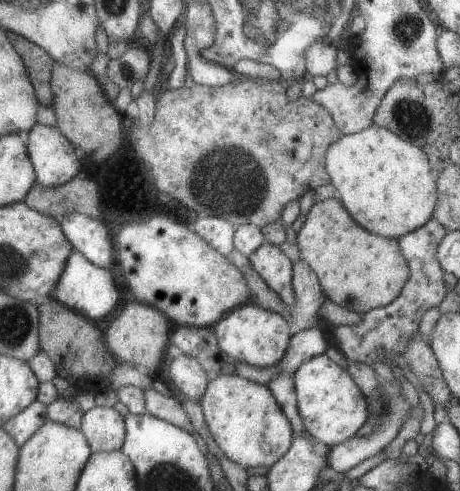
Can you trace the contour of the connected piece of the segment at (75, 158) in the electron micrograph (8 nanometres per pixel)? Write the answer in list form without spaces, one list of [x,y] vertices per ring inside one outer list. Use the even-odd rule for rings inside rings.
[[[36,124],[29,133],[27,152],[37,183],[62,186],[80,174],[80,152],[57,127]]]

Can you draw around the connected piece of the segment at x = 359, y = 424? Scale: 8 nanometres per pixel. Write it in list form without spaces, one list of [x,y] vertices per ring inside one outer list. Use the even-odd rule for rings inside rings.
[[[326,354],[304,360],[293,375],[298,412],[304,428],[317,442],[328,447],[351,440],[369,420],[367,397],[360,391],[352,376],[332,362]]]

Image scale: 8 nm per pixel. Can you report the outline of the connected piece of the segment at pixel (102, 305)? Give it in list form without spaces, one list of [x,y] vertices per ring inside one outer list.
[[[75,249],[68,256],[64,272],[62,272],[58,285],[54,286],[54,291],[51,294],[52,298],[64,304],[67,308],[94,320],[110,314],[120,302],[120,292],[118,292],[118,286],[112,278],[112,272],[95,266],[84,254]]]

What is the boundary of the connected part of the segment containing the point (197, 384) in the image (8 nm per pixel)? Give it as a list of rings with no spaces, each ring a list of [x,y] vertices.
[[[184,354],[172,358],[168,372],[172,384],[194,401],[200,401],[211,382],[200,362]]]

